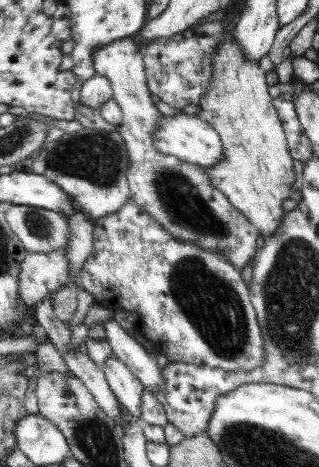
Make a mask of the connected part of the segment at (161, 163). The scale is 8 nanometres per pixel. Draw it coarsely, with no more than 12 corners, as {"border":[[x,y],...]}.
{"border":[[133,37],[96,47],[131,197],[172,237],[241,270],[258,229],[200,166],[152,146],[161,113]]}

